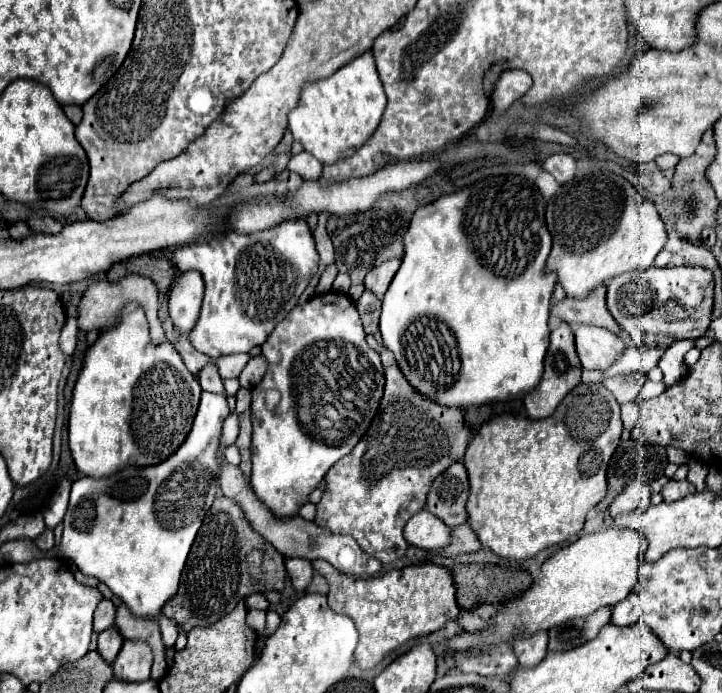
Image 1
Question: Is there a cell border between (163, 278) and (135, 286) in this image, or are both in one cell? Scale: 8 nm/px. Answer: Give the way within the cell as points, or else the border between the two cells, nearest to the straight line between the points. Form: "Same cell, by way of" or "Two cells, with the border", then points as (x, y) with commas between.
Two cells, with the border (106, 279), (110, 282), (117, 282), (119, 279), (124, 279), (129, 275), (140, 275), (151, 279), (158, 289), (159, 319), (166, 332), (171, 336)

